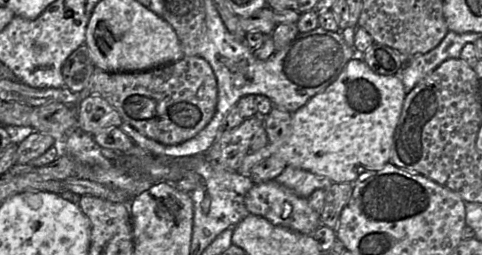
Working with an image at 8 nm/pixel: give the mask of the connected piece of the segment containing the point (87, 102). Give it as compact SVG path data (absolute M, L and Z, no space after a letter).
M89 94L78 104L77 127L94 135L108 128L119 127L123 123L119 113L99 95Z

